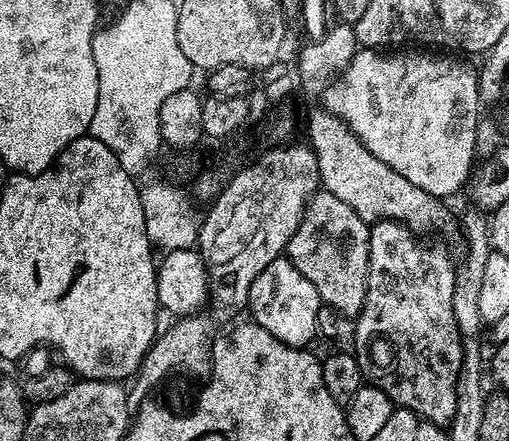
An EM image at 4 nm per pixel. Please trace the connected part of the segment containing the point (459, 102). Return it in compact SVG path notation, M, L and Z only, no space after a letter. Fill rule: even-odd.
M361 48L358 50L353 56L353 61L341 71L341 75L336 77L336 79L324 89L324 111L330 112L331 115L340 118L340 120L356 134L359 138L359 142L363 142L363 146L367 146L367 150L371 150L371 154L375 154L375 158L379 158L379 162L387 162L387 166L391 166L391 170L399 170L399 174L403 174L403 178L407 178L407 182L415 182L415 186L419 186L419 190L427 190L427 194L438 198L453 196L460 188L462 191L462 189L466 187L467 181L475 167L477 127L479 125L477 111L483 107L483 101L478 88L478 73L471 65L464 64L464 62L461 61L464 59L454 58L449 54L433 54L437 56L428 56L428 54L425 53L428 51L425 50L401 50L398 52L401 52L398 56L385 56L389 54L381 50L371 48Z

